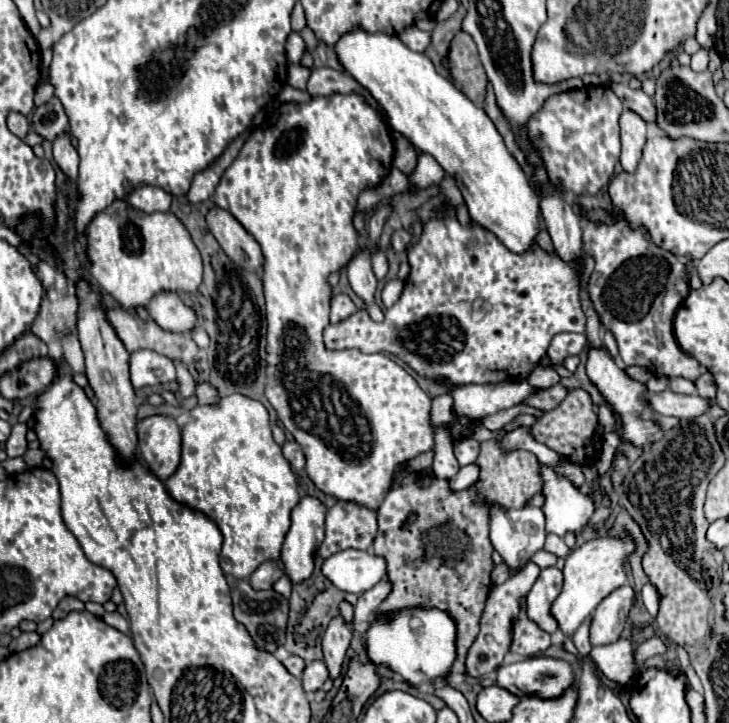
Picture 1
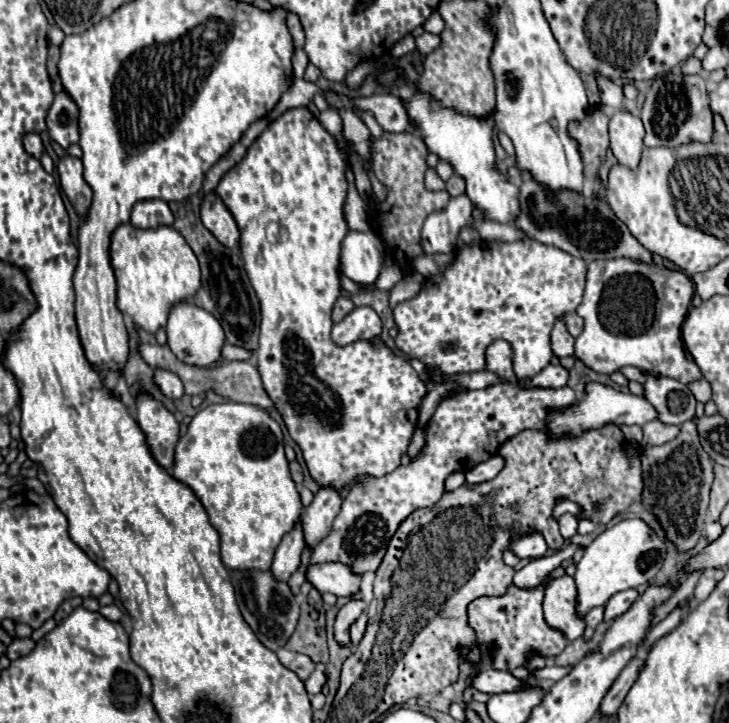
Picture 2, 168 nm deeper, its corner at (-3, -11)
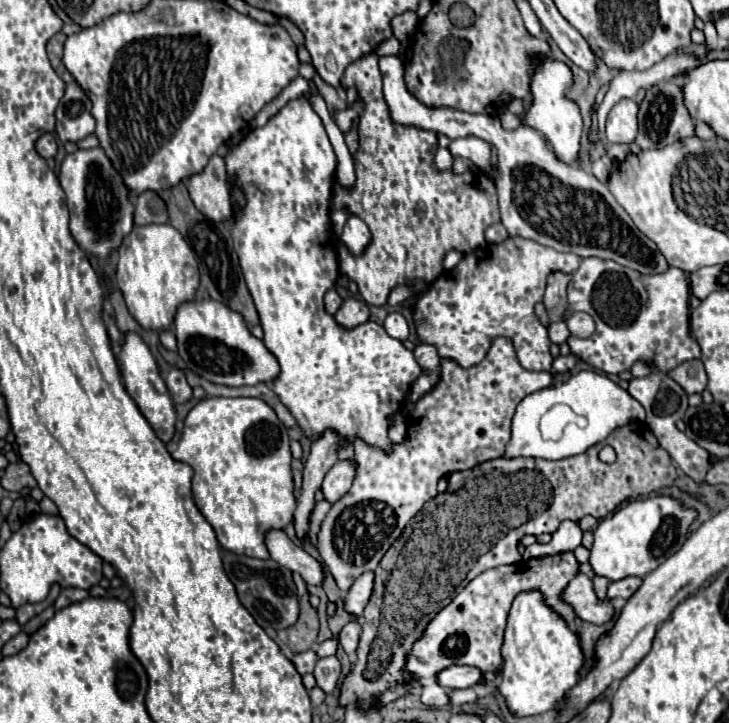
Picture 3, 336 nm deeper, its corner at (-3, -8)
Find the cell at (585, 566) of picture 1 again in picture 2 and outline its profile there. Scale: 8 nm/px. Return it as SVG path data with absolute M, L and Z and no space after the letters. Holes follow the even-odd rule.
M622 519L618 521L616 525L604 529L584 551L584 557L578 561L578 569L576 569L576 575L574 575L574 581L576 581L576 587L578 587L578 615L586 615L592 607L598 607L598 605L606 605L606 601L618 593L618 591L624 591L624 589L630 589L630 587L640 587L640 585L646 585L650 579L656 577L656 573L660 571L662 563L664 563L664 557L668 553L668 547L670 547L670 541L664 537L664 533L660 531L654 531L644 519Z

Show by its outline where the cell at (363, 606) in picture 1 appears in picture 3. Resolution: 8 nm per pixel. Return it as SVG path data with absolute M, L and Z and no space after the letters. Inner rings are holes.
M358 620L348 622L348 624L340 630L340 644L342 644L342 648L348 652L348 656L354 656L354 652L356 652L356 648L358 648L360 632L362 632L362 626L360 626Z

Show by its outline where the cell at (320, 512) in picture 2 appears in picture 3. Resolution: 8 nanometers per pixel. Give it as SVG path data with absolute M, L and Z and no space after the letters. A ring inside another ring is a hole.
M338 460L324 476L324 482L322 482L324 500L328 500L330 504L340 500L350 490L354 474L356 474L354 472L354 464L350 460L346 460L346 462Z

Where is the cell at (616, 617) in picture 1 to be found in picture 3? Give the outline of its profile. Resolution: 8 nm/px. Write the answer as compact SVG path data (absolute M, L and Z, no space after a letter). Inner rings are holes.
M630 576L628 580L618 580L616 584L608 586L608 600L614 600L614 598L628 600L640 588L640 584L642 584L642 580L634 578L634 576Z

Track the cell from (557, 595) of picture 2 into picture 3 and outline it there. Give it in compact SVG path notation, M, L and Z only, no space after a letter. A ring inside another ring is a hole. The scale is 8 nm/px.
M576 574L568 586L562 592L562 600L570 604L580 620L592 622L592 624L606 624L612 614L612 602L610 600L596 600L596 594L592 590L592 580L586 574Z

